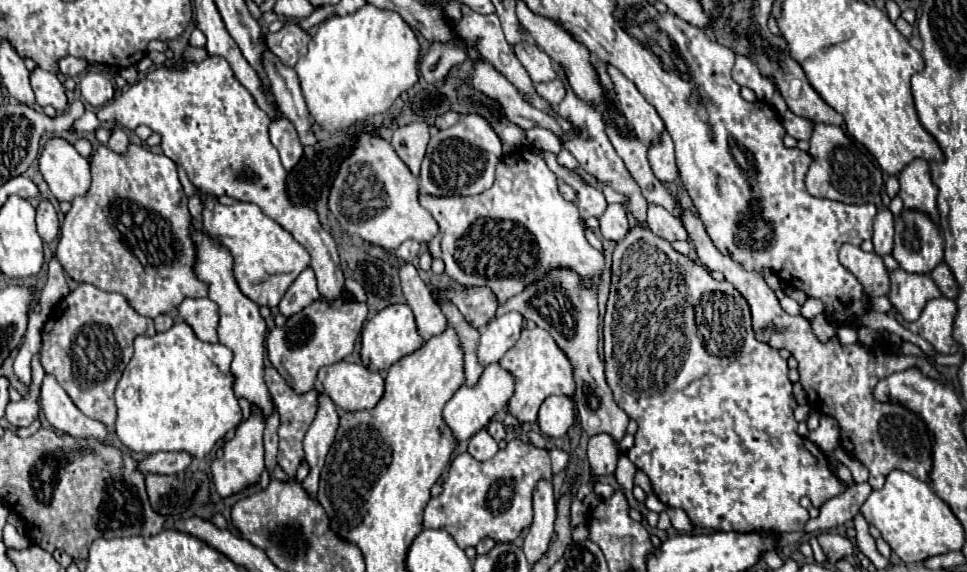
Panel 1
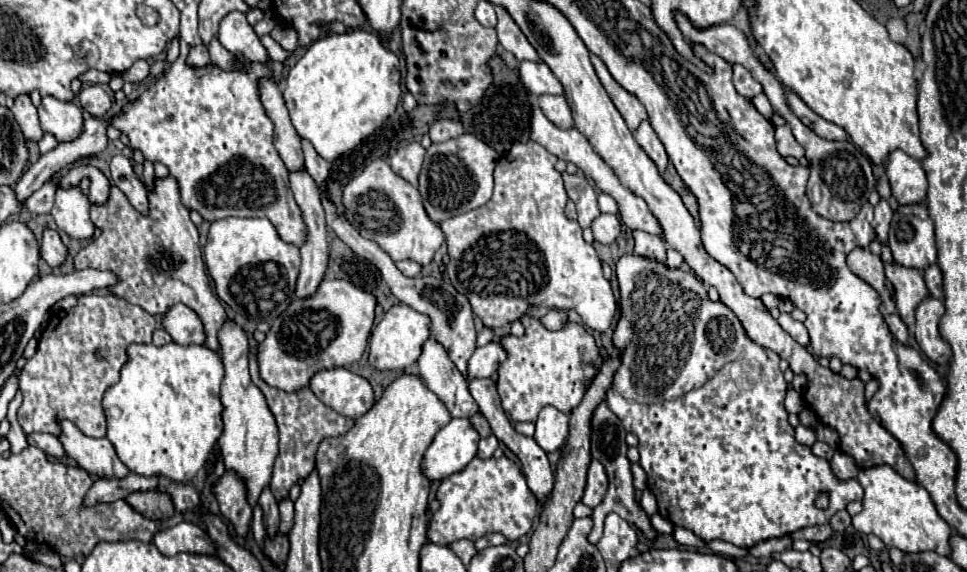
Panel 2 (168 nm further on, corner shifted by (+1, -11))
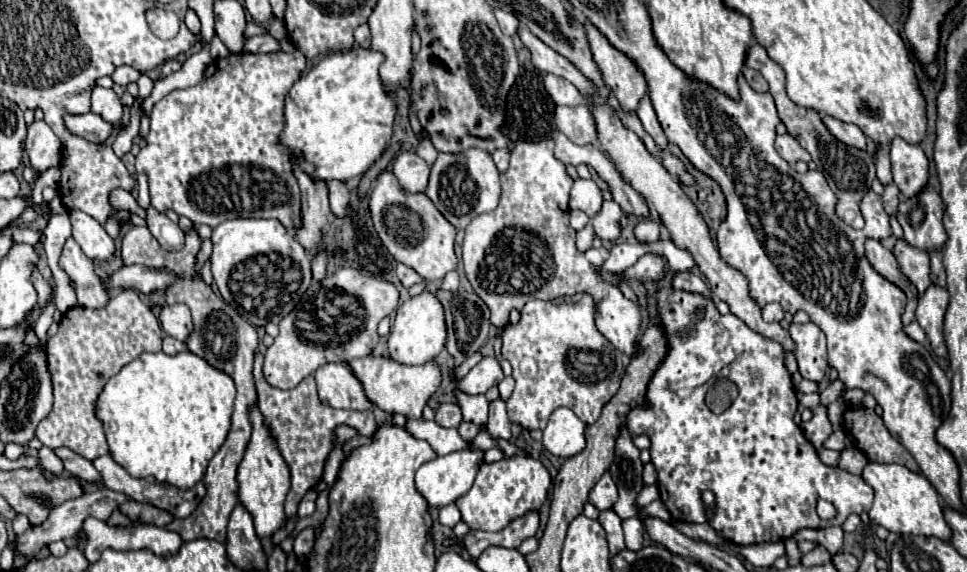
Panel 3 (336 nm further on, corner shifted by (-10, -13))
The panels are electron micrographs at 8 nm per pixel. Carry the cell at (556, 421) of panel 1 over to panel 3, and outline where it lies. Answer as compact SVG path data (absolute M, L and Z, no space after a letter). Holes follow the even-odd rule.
M560 407L550 415L544 429L544 449L556 457L572 457L586 447L584 423L574 415L572 409Z

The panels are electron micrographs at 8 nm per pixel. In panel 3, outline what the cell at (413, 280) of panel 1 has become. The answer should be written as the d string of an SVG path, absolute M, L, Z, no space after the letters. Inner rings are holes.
M456 389L456 397L458 397L458 405L462 409L464 421L486 427L486 421L488 421L488 401L486 401L486 397L484 395L470 397L466 393L458 393L458 389Z

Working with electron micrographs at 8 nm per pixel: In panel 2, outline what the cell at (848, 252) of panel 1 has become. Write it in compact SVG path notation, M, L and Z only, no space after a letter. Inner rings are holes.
M853 249L847 255L847 265L849 269L861 277L865 283L869 283L881 297L881 313L895 313L895 301L893 301L893 291L891 285L887 287L887 279L883 273L883 263L879 255L873 255L869 249Z

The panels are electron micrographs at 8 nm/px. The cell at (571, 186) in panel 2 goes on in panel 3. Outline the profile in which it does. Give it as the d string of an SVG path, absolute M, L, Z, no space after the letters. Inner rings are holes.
M576 179L570 191L570 209L580 209L588 217L594 217L602 207L602 193L592 179Z

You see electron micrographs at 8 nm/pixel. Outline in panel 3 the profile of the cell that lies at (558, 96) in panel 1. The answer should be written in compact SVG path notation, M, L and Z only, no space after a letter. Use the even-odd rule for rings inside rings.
M590 105L578 107L556 107L554 113L556 127L576 145L596 143L596 121L590 111Z

